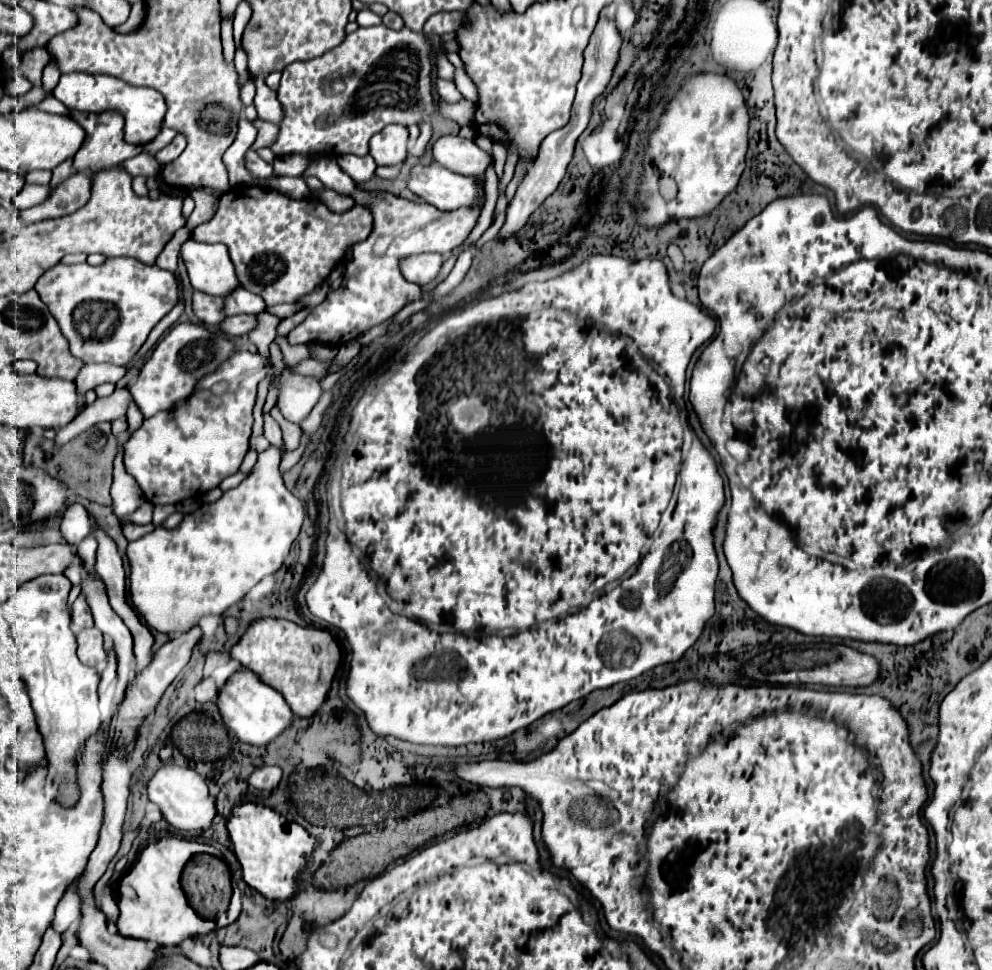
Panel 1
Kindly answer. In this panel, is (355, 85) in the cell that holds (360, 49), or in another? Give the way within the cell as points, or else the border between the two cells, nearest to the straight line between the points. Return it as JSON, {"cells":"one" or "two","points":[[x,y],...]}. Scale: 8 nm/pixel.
{"cells":"one","points":[[359,78]]}

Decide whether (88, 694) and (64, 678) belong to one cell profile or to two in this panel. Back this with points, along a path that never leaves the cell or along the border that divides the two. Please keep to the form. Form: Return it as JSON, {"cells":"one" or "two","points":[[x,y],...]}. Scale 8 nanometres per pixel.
{"cells":"one","points":[[73,691]]}

